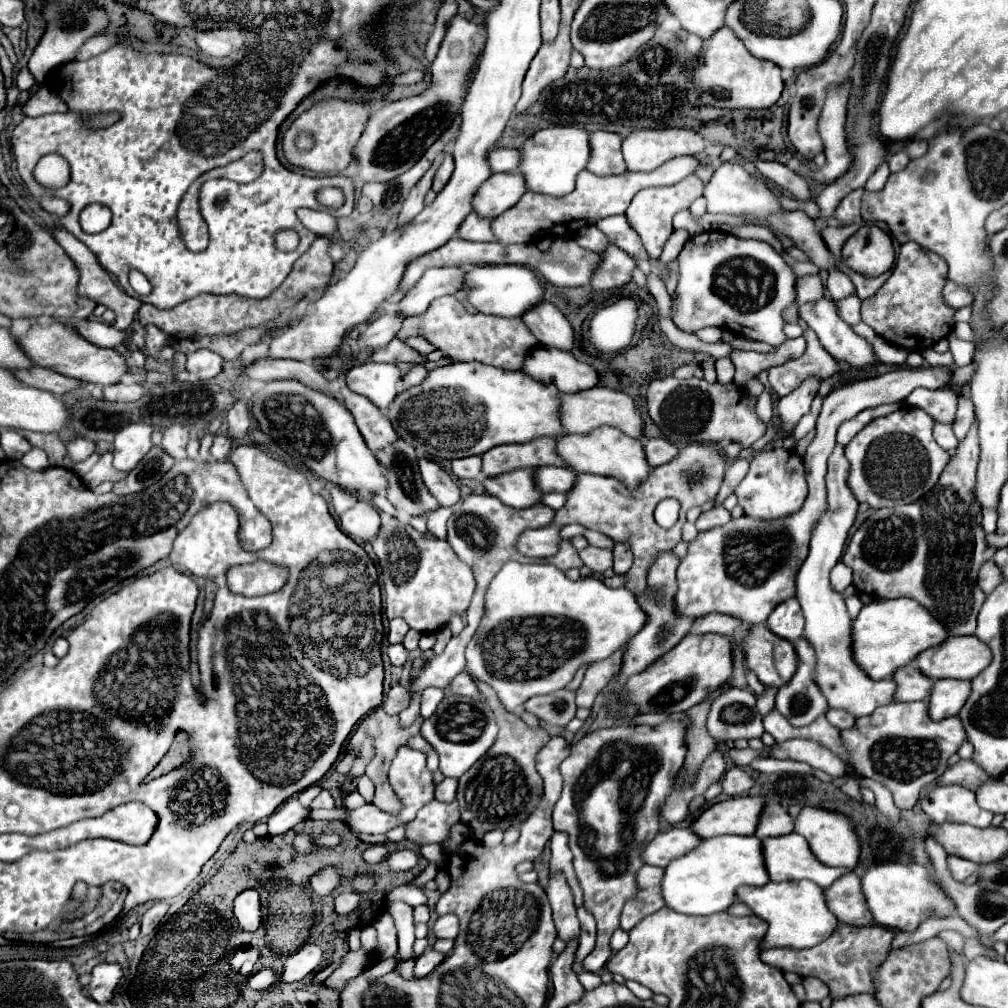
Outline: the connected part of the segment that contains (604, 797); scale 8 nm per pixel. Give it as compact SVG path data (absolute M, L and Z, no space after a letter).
M663 722L659 726L611 726L611 728L601 728L601 730L595 730L587 736L583 736L577 744L571 746L571 756L561 764L561 776L563 776L563 792L561 792L561 798L555 802L555 808L553 808L553 828L555 830L561 830L561 832L567 832L569 834L569 848L573 852L573 864L575 864L575 874L577 874L577 880L583 888L583 906L587 912L591 912L597 920L597 944L595 944L595 950L583 960L583 966L585 970L589 972L599 972L607 960L611 958L611 948L609 948L609 938L611 934L619 928L619 914L621 914L621 908L623 908L623 902L629 900L629 896L633 896L633 892L637 890L637 884L635 884L635 872L637 868L641 868L641 850L643 846L659 832L659 806L663 804L665 796L671 792L671 784L673 784L673 776L677 774L677 770L683 766L683 760L685 760L685 754L687 754L687 748L685 748L685 728L679 724L679 722Z

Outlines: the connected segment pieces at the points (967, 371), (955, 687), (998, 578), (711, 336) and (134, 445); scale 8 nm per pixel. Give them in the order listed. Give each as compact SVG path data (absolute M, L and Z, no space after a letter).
M967 364L967 366L961 366L961 368L955 368L955 372L953 372L953 378L951 378L951 382L949 382L949 386L961 386L965 380L971 380L971 376L973 376L973 368L975 364Z
M937 680L931 688L927 714L931 716L931 720L943 720L947 716L955 716L967 698L969 698L967 680Z
M987 560L987 562L981 566L981 576L979 576L981 590L983 590L985 594L991 594L1001 582L1003 582L1001 570L997 568L997 564L993 564L993 560Z
M705 328L701 332L697 332L697 336L703 340L703 342L719 342L723 338L723 332L721 328Z
M133 422L121 428L115 434L113 468L119 472L133 470L141 456L145 456L145 452L151 448L151 432L153 428L145 422Z

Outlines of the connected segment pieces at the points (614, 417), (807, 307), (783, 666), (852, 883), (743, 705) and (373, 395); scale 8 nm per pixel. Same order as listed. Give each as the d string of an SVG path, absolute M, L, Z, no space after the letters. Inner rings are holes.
M589 388L589 390L581 390L575 394L559 394L561 398L561 408L559 408L559 418L561 424L567 432L575 432L575 434L585 434L593 428L599 426L613 426L619 428L621 432L625 432L627 436L635 436L641 438L641 416L635 408L633 398L629 398L623 392L615 392L611 388Z
M823 298L823 300L813 302L813 304L803 304L803 306L799 308L799 316L809 324L809 328L815 330L815 334L819 336L821 346L823 346L837 362L845 362L845 364L849 364L851 368L857 368L857 370L869 368L869 366L873 366L875 362L879 362L877 356L875 356L875 352L873 352L873 348L871 348L871 344L869 344L865 338L857 336L857 334L849 328L849 324L845 324L845 322L839 318L833 300L825 300L825 298Z
M765 624L751 626L741 646L745 650L747 668L755 672L763 686L781 688L797 672L799 658L795 646L773 634Z
M853 872L843 874L837 882L825 888L825 902L839 922L853 926L865 926L873 922L869 908L865 908L865 900L861 900L861 880Z
M731 688L731 692L721 694L711 704L707 730L711 736L723 742L737 738L761 738L763 724L761 714L755 708L755 694L751 690L739 688Z
M367 362L361 366L353 366L345 374L345 382L349 390L369 398L381 410L385 410L389 402L397 396L399 380L401 380L401 372L395 364Z

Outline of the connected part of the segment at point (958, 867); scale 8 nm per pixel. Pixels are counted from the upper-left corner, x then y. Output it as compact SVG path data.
M947 856L947 864L949 864L949 870L951 870L953 878L959 880L959 882L969 878L977 870L977 864L973 864L965 858L959 858L959 856Z

